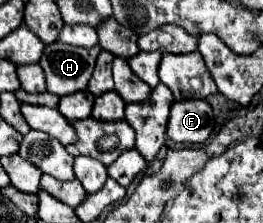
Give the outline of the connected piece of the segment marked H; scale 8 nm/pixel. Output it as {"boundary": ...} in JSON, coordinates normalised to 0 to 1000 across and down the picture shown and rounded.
{"boundary":[[[236,184],[175,202],[152,256],[152,300],[175,336],[175,399],[221,435],[319,408],[335,390],[335,354],[350,345],[380,220],[380,202],[319,220],[243,202]]]}

